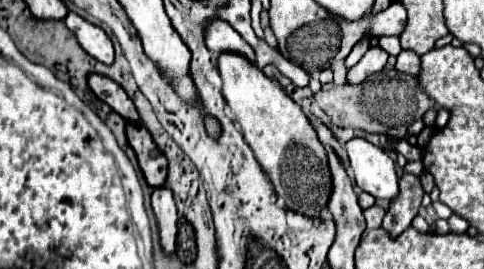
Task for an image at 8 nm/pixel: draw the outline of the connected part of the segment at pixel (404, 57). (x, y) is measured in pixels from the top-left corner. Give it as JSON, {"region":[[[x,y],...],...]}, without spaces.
{"region":[[[401,51],[397,55],[395,69],[403,71],[403,73],[409,73],[409,75],[417,75],[419,73],[419,55],[411,53],[411,51]]]}

